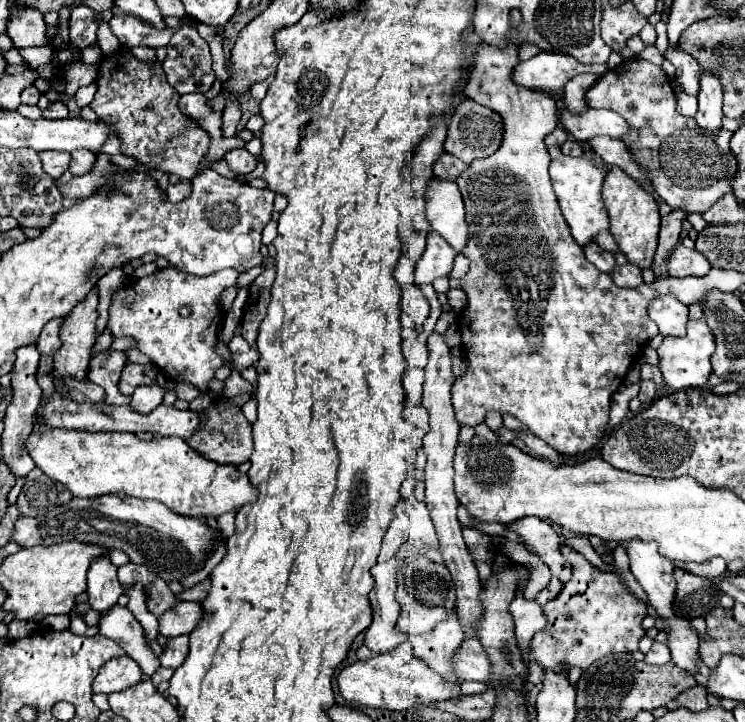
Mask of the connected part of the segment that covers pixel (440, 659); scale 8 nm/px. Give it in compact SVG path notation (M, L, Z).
M454 608L452 614L448 614L448 620L440 622L436 630L430 630L428 634L420 634L420 636L410 636L408 640L412 642L414 654L422 658L432 670L436 670L438 674L450 680L456 680L456 674L452 672L450 656L464 640L464 630L460 630L460 622L456 618Z

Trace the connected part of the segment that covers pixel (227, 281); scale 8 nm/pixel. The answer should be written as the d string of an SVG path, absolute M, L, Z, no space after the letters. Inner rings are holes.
M176 268L156 270L112 294L108 328L116 338L130 336L136 342L136 348L172 380L190 382L200 392L208 392L208 382L214 378L216 368L222 366L220 356L214 352L224 318L218 300L226 288L236 284L236 280L236 270L218 270L204 278L184 274ZM184 304L192 308L188 318L182 318L178 312Z

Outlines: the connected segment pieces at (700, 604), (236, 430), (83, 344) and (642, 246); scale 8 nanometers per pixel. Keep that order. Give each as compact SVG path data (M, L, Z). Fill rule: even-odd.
M674 570L674 578L678 582L676 592L676 614L684 618L696 618L706 616L712 608L720 606L720 588L708 578L690 574L686 570Z
M216 400L206 410L202 410L204 422L200 422L200 430L192 434L192 438L186 438L188 446L192 446L198 454L204 454L204 458L216 462L216 464L242 464L252 454L252 428L248 420L244 418L242 410L228 400Z
M94 286L92 292L72 310L72 314L66 316L66 322L60 330L60 338L62 338L62 348L58 350L58 354L54 356L54 384L56 390L62 394L68 394L68 390L64 388L64 384L58 378L64 376L74 376L78 380L86 380L86 370L88 370L88 362L90 362L90 350L96 342L96 334L94 334L94 324L96 324L96 306L98 306L98 288Z
M612 168L602 186L602 200L608 210L610 220L610 234L614 236L620 252L626 260L640 270L652 268L652 258L658 246L658 232L660 232L660 214L656 200L630 176L626 176L620 168Z

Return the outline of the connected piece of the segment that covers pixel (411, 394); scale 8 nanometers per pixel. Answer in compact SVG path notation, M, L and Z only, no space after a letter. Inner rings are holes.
M406 368L404 370L405 406L416 406L421 403L424 383L422 368Z

